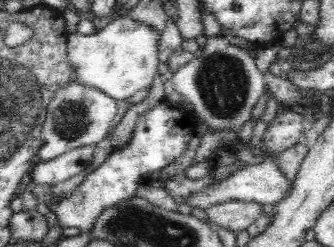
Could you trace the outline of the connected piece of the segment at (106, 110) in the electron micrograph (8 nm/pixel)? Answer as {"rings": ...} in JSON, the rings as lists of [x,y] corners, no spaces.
{"rings":[[[73,78],[61,86],[49,102],[41,130],[42,144],[36,154],[36,160],[46,162],[80,146],[95,146],[110,130],[116,112],[116,100],[90,85],[78,83],[76,78]]]}

